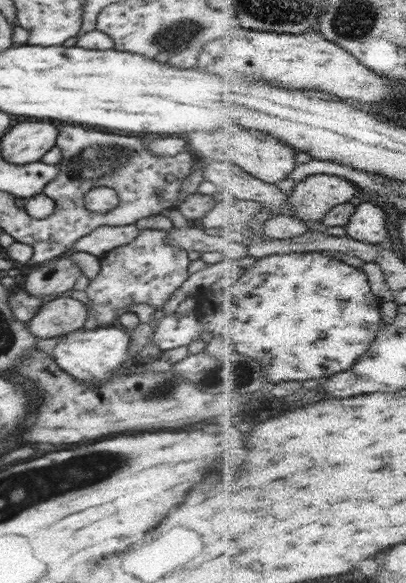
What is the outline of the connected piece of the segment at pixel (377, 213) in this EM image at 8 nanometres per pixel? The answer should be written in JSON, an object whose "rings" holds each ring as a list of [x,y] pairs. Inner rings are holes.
{"rings":[[[370,202],[357,206],[357,212],[346,230],[350,237],[366,243],[387,243],[390,238],[386,211]]]}

